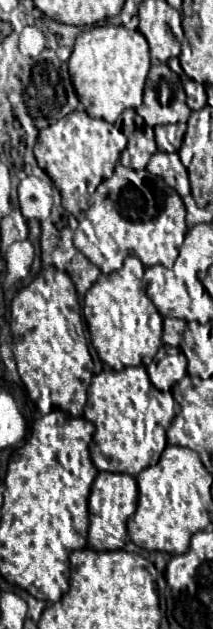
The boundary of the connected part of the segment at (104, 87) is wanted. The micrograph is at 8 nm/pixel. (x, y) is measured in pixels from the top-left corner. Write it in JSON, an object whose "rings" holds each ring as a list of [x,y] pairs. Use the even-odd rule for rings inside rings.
{"rings":[[[97,25],[89,31],[83,31],[73,47],[73,53],[69,57],[69,73],[77,91],[79,101],[85,105],[85,111],[93,115],[95,119],[105,119],[107,123],[115,123],[117,117],[125,109],[137,109],[143,99],[143,85],[149,73],[149,45],[145,37],[139,31],[129,31],[123,25]]]}

